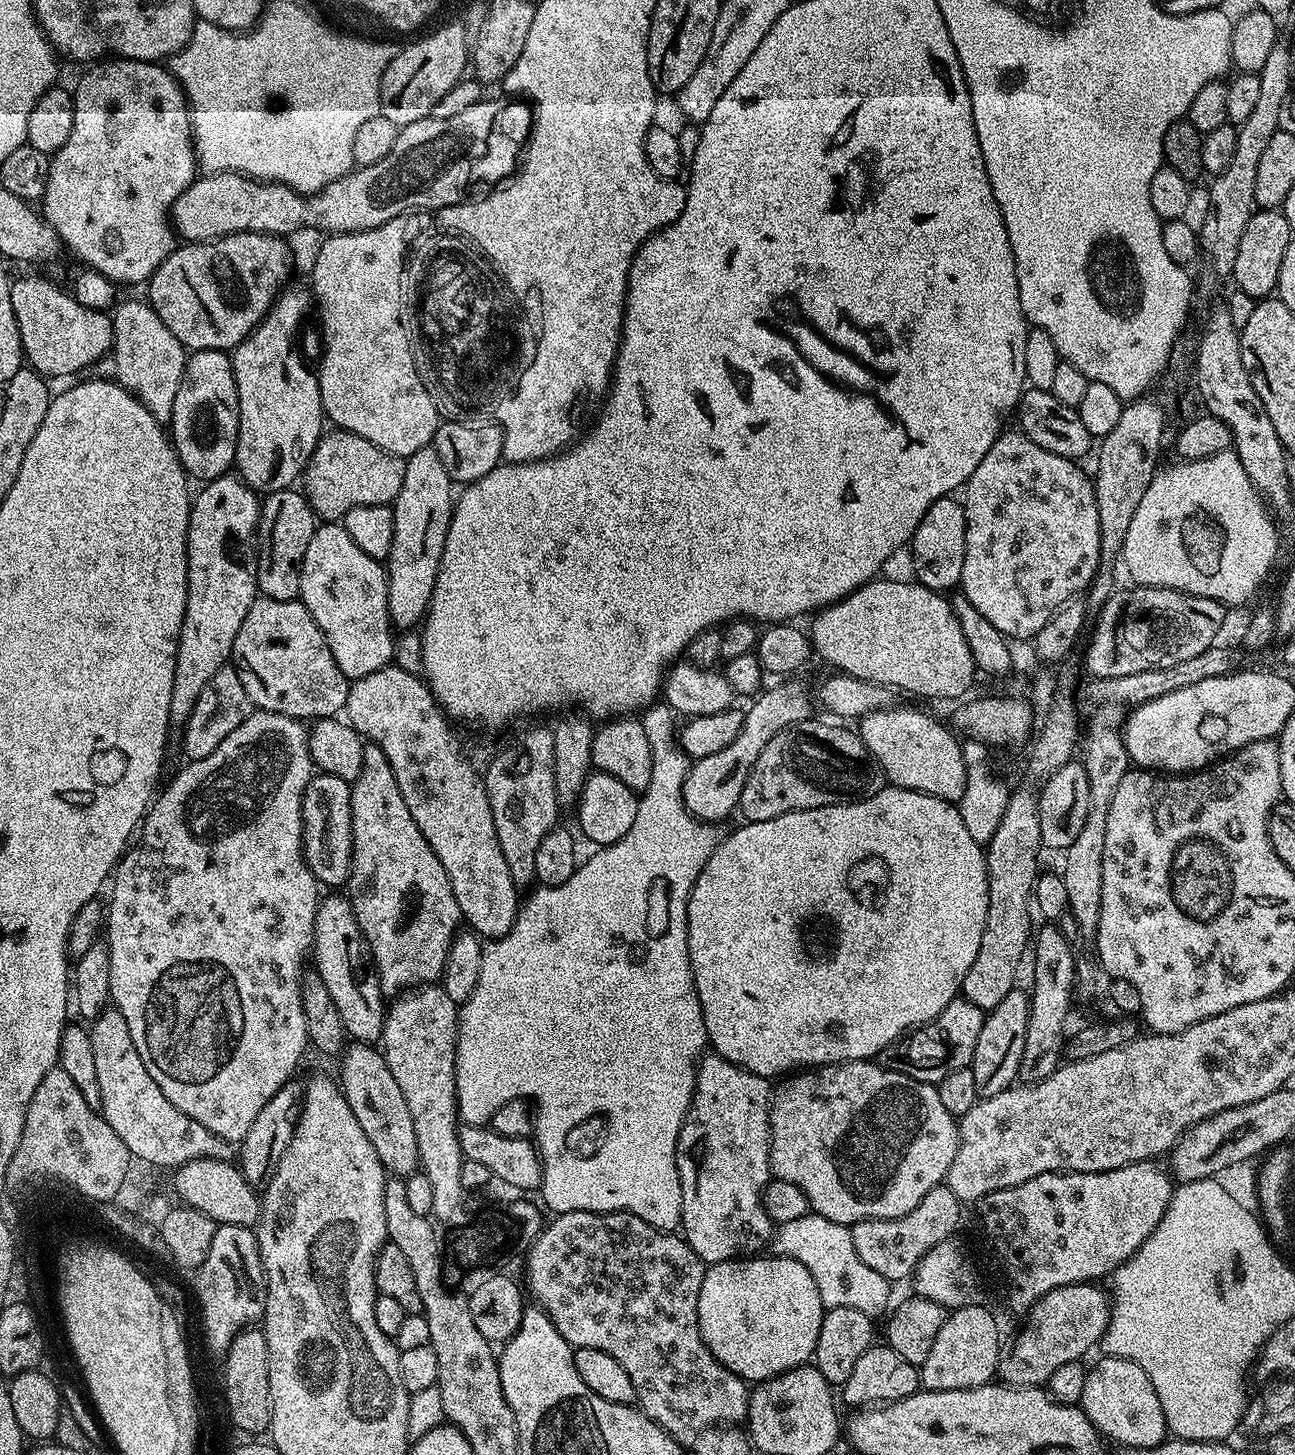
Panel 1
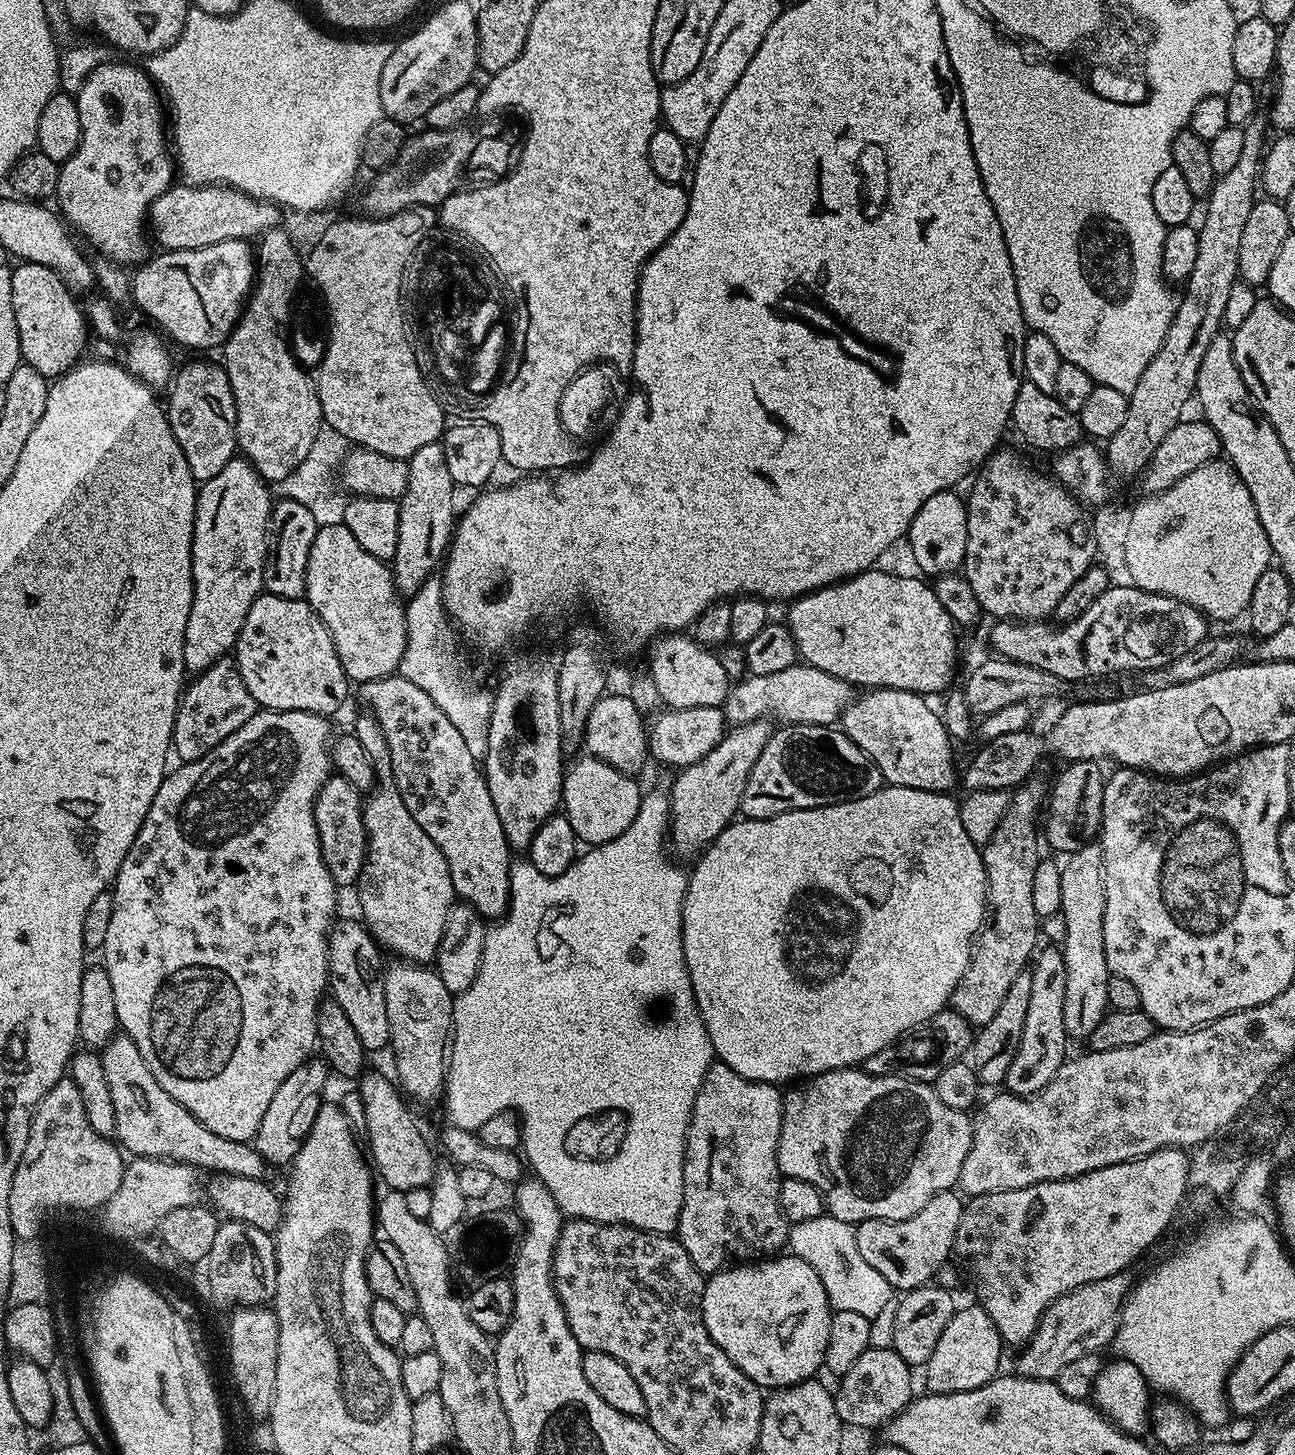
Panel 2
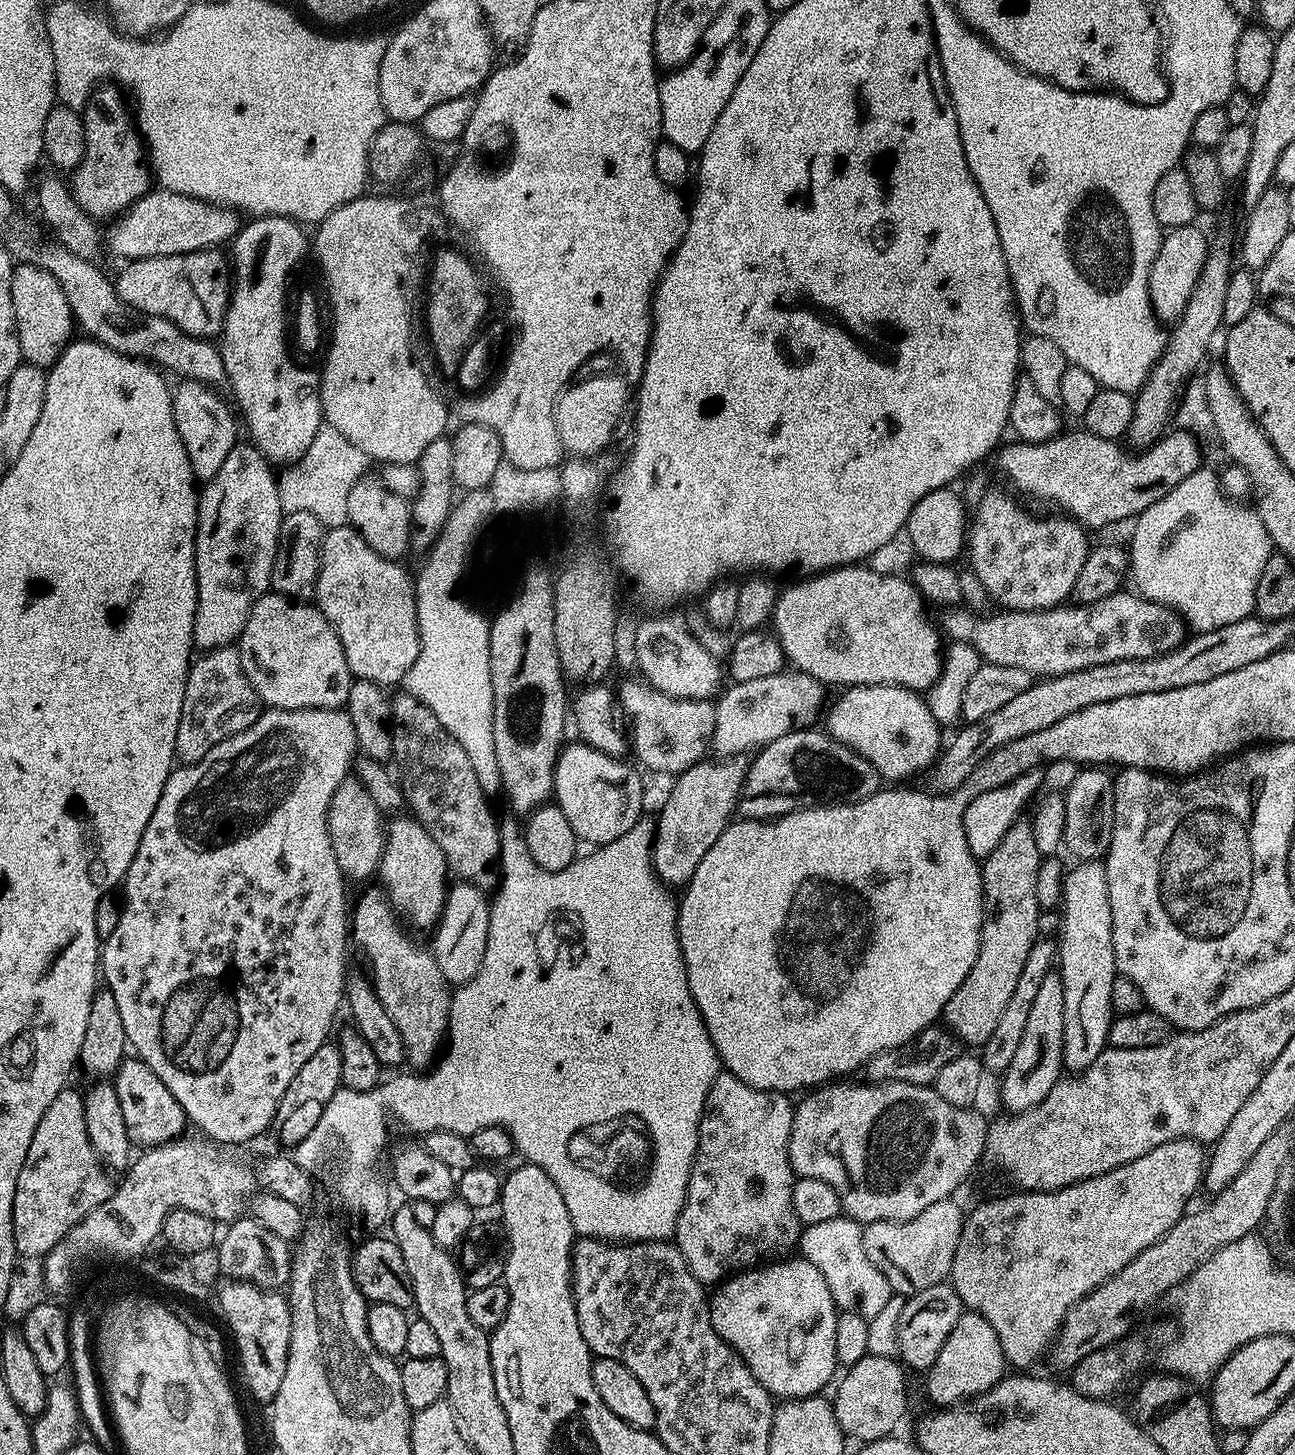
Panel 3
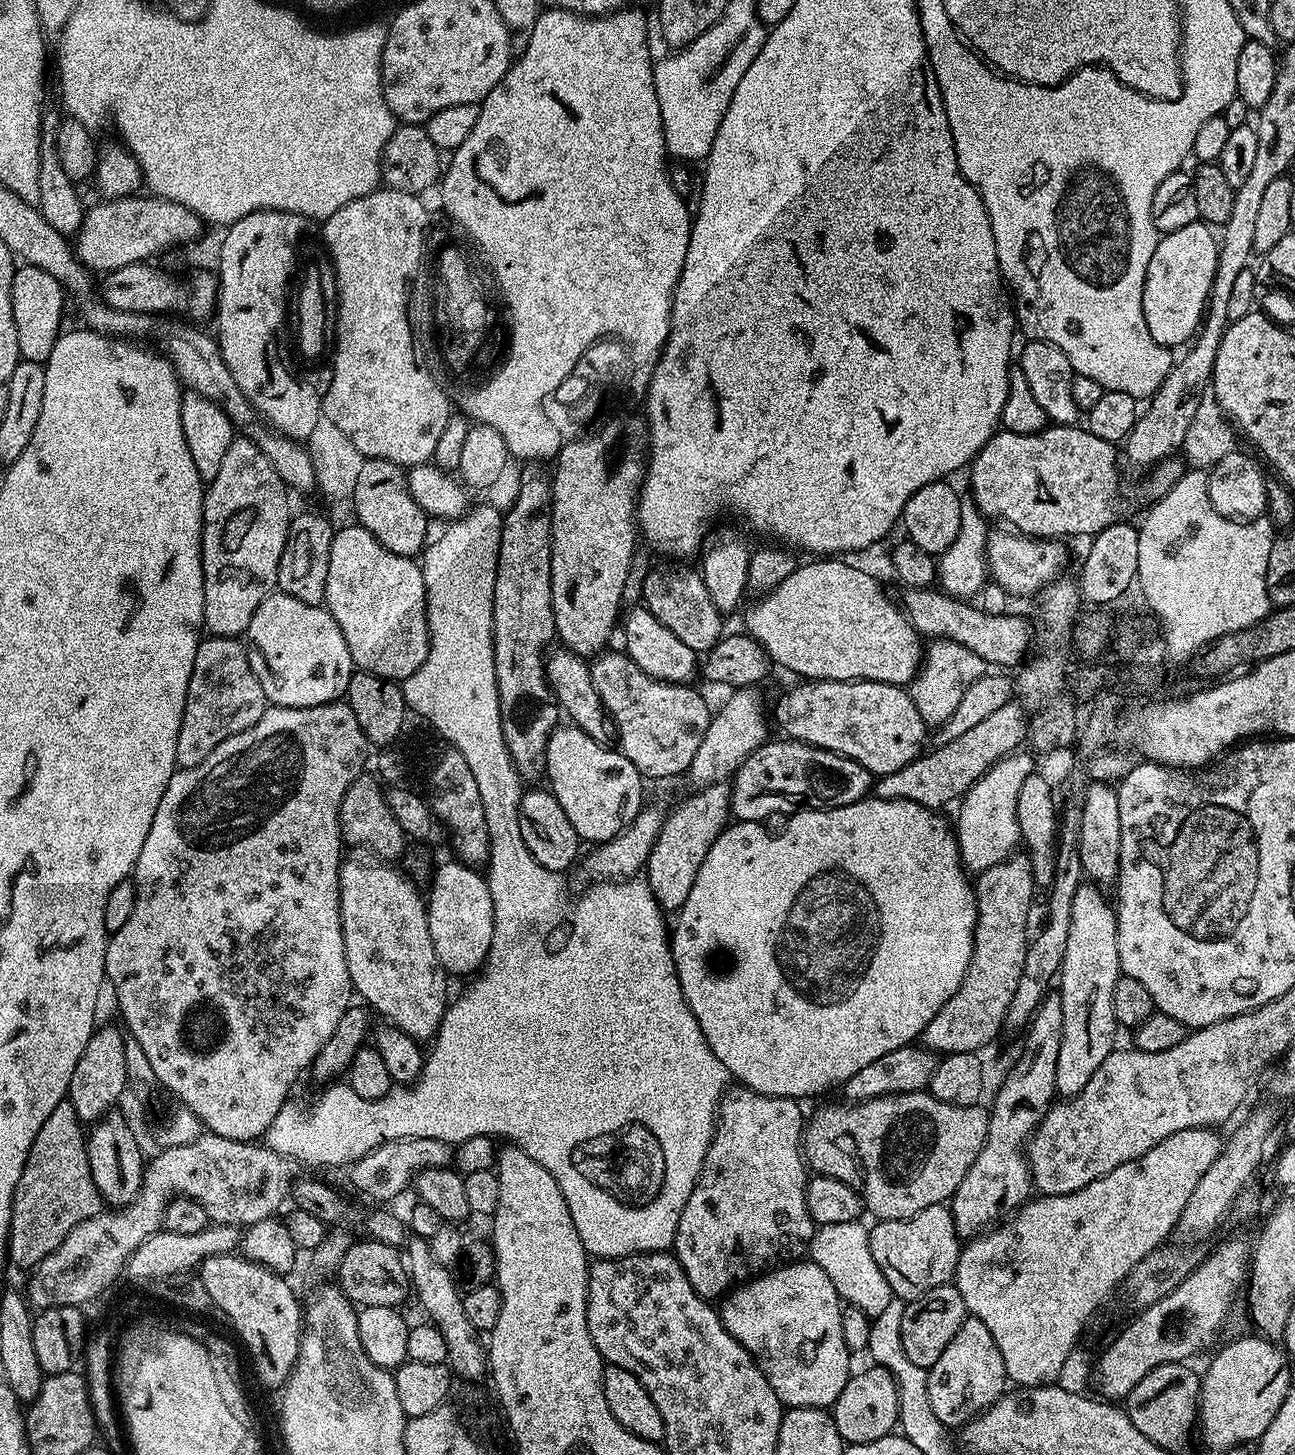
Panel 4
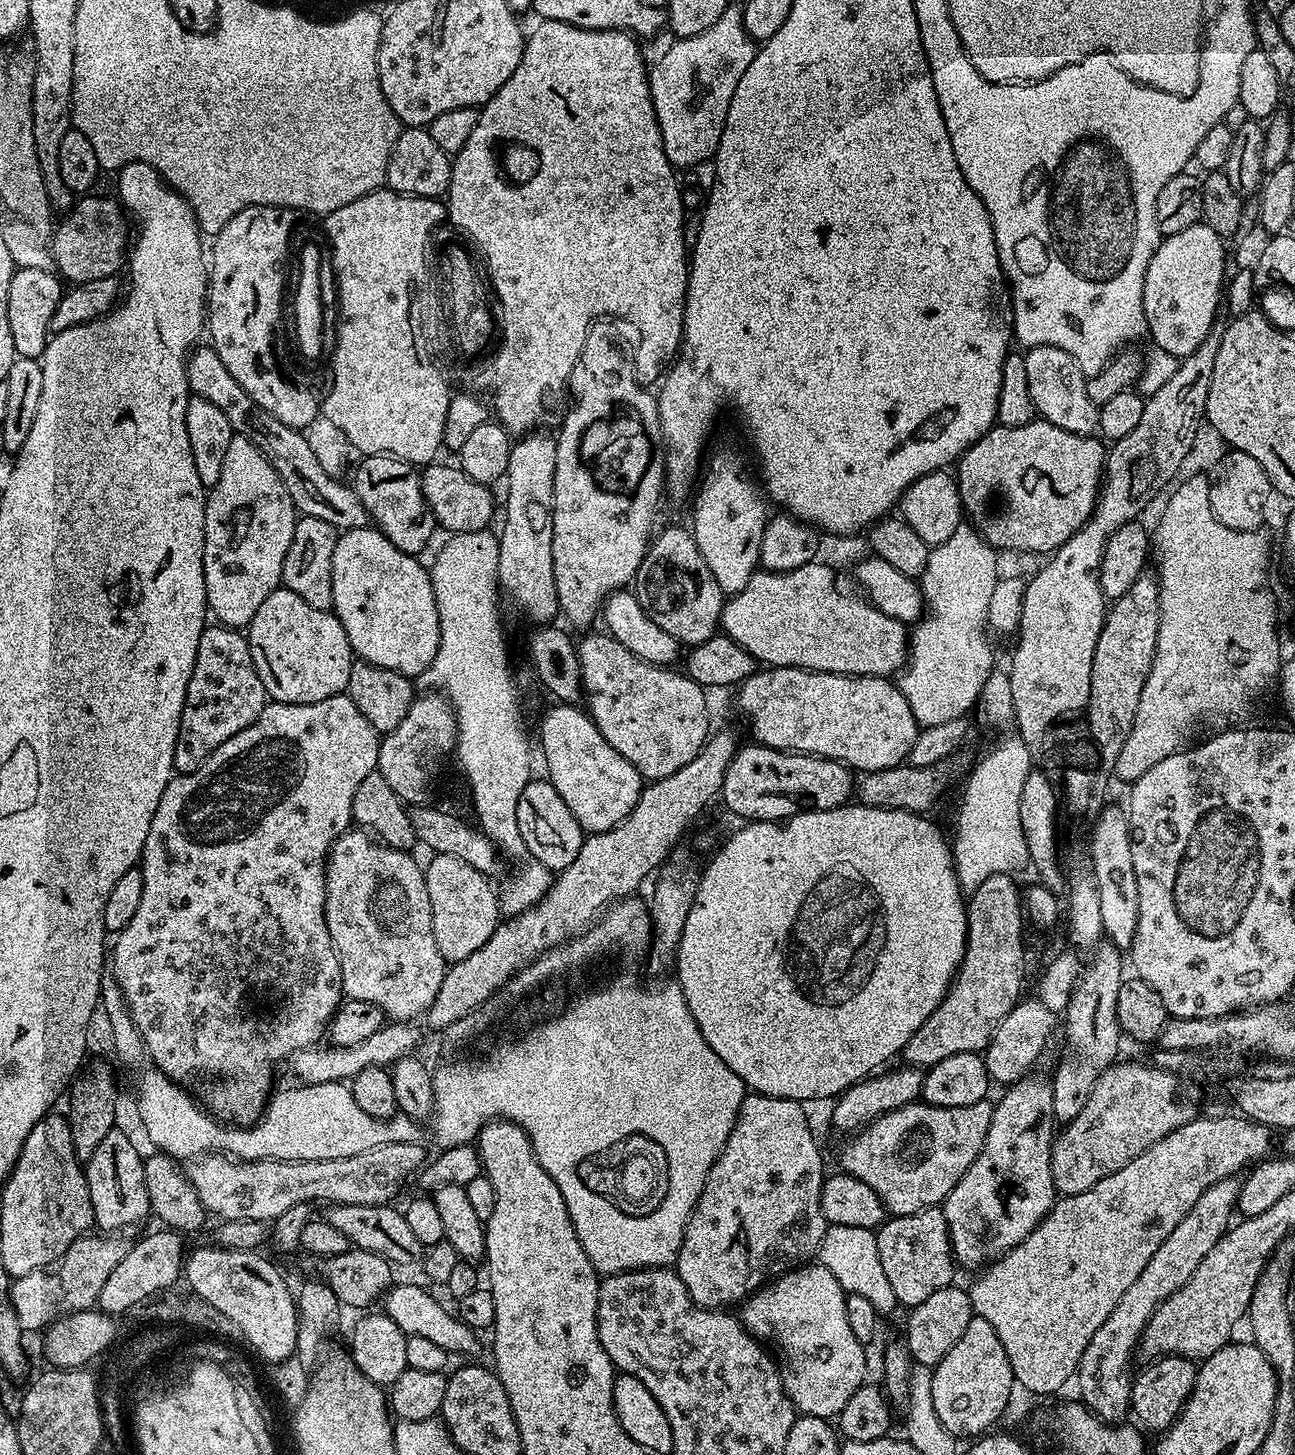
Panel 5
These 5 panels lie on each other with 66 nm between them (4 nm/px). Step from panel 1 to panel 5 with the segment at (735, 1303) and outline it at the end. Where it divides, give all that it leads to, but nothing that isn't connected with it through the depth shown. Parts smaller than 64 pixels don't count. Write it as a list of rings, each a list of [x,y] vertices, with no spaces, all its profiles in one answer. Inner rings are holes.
[[[805,1262],[799,1268],[769,1279],[763,1288],[757,1288],[739,1305],[738,1319],[744,1329],[757,1340],[767,1342],[770,1348],[772,1343],[784,1393],[791,1398],[797,1413],[831,1421],[839,1417],[854,1390],[865,1383],[866,1348],[850,1330],[845,1295],[842,1286],[838,1286],[838,1278],[826,1266]]]

